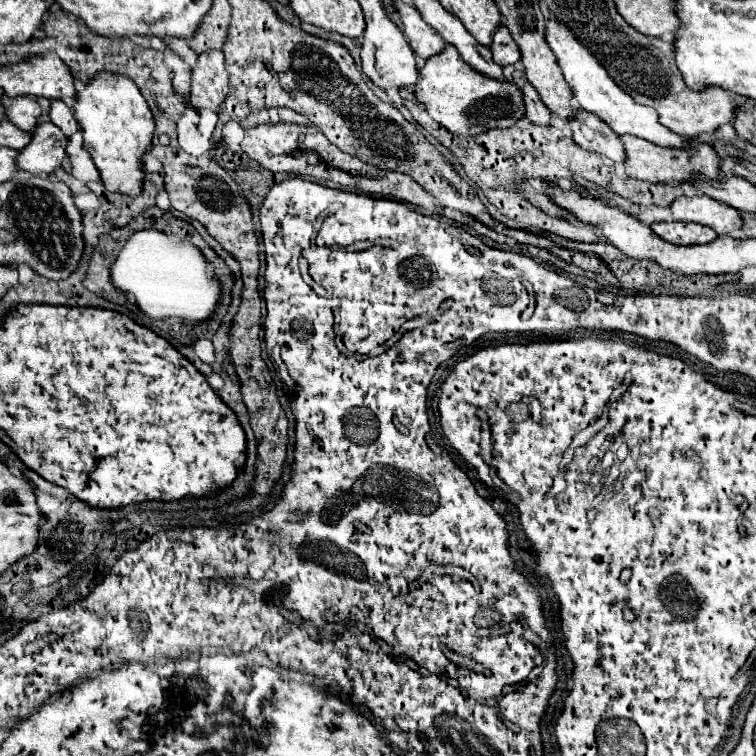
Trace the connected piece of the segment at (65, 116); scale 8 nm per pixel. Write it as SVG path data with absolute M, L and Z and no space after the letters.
M53 100L51 102L49 118L55 126L59 126L63 130L65 136L73 136L79 130L79 124L77 124L77 118L73 116L73 110L63 100Z

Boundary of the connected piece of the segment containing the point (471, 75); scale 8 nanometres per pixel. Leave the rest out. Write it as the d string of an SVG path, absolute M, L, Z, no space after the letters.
M451 44L419 68L419 82L413 88L413 96L433 120L457 136L479 136L491 128L511 128L525 114L523 96L515 82L493 80L475 72Z

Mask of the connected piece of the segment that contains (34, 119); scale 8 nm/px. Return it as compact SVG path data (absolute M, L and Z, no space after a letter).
M3 96L3 106L5 106L5 114L9 116L9 122L13 122L17 128L21 128L25 132L31 132L33 128L37 128L41 108L39 108L35 98L29 98L29 96L19 96L19 98Z

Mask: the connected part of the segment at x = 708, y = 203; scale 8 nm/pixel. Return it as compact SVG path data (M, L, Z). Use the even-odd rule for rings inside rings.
M691 194L691 196L677 198L671 204L671 212L673 212L675 220L705 224L705 226L713 228L719 236L739 230L743 224L743 218L735 208L721 204L705 194L701 194L701 196Z

